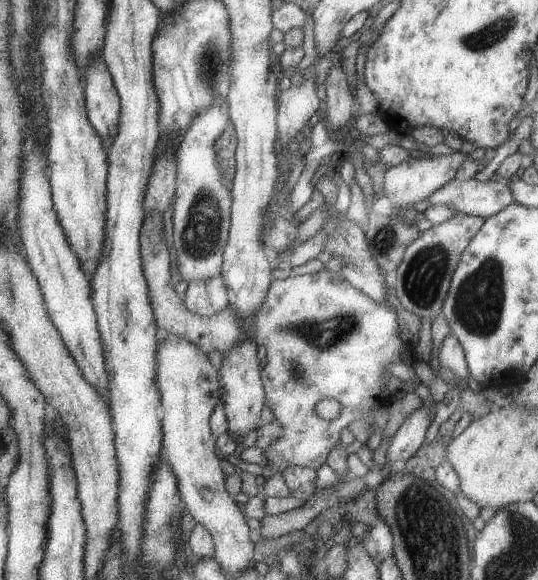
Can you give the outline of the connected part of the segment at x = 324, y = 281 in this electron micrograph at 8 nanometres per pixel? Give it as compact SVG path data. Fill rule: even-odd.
M317 271L315 273L305 273L295 276L290 276L286 279L274 279L270 281L268 285L266 294L264 295L262 304L259 306L257 313L253 314L253 317L249 318L249 325L247 326L247 332L253 341L259 346L263 344L265 346L266 362L264 366L260 368L260 378L263 386L264 396L265 396L265 406L274 415L274 418L281 424L281 431L279 437L272 442L270 446L267 446L263 450L263 454L268 461L268 466L271 470L278 470L281 473L286 467L306 467L312 470L318 470L322 464L327 461L326 455L330 452L330 449L338 442L339 434L341 428L350 424L350 422L358 420L359 418L366 421L369 424L369 429L371 434L376 430L376 425L373 418L370 416L370 407L374 404L382 405L383 403L389 403L385 401L383 392L381 392L381 377L390 376L385 371L385 367L388 363L399 362L401 355L401 348L403 347L402 341L398 337L400 327L398 325L398 320L396 320L396 315L392 308L386 305L378 304L374 302L369 296L366 296L362 291L354 288L346 279L342 278L342 275L337 271ZM323 398L336 400L340 403L341 409L336 416L336 418L330 420L324 420L318 417L314 413L314 405Z

